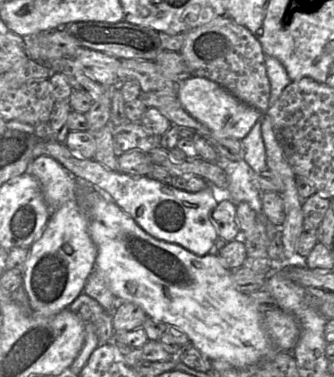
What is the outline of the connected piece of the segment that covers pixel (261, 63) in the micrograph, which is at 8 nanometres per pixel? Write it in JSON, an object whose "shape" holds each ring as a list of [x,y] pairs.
{"shape":[[[229,16],[216,17],[185,32],[180,53],[192,76],[207,78],[217,83],[241,102],[267,114],[271,87],[265,66],[265,52],[261,42],[247,27]]]}

